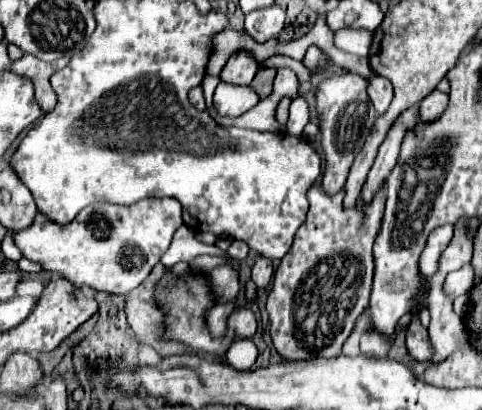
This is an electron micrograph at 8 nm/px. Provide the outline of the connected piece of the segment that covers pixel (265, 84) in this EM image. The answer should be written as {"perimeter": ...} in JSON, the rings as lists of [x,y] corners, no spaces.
{"perimeter":[[[260,69],[254,77],[254,81],[250,83],[250,87],[258,93],[260,99],[266,99],[272,93],[272,83],[276,77],[276,69]]]}

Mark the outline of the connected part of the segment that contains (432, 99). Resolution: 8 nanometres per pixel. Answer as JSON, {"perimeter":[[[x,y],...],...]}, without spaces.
{"perimeter":[[[434,89],[428,97],[420,101],[420,121],[432,123],[440,119],[440,115],[446,111],[446,105],[448,105],[448,95]]]}

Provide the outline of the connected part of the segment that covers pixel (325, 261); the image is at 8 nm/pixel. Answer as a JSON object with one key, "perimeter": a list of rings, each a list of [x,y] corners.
{"perimeter":[[[314,185],[308,191],[308,217],[298,227],[294,235],[294,243],[290,251],[282,257],[278,271],[274,275],[272,291],[268,295],[266,309],[270,313],[270,335],[274,341],[276,351],[284,359],[310,359],[310,357],[334,357],[340,355],[342,343],[352,333],[356,317],[368,307],[372,275],[374,275],[374,259],[372,259],[372,245],[376,233],[380,229],[384,201],[386,195],[378,193],[368,209],[358,199],[354,209],[342,207],[342,191],[334,197],[328,197],[320,185]]]}

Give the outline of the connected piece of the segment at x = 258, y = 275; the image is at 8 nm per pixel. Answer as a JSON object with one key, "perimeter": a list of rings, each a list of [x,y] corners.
{"perimeter":[[[256,259],[254,267],[252,267],[252,281],[256,283],[258,291],[264,291],[268,289],[268,285],[272,283],[272,275],[274,275],[274,269],[272,269],[272,261],[270,259]]]}

